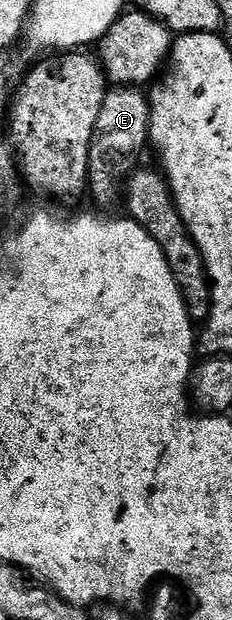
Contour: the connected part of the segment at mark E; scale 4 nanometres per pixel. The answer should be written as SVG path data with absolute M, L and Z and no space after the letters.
M113 88L106 93L89 149L87 190L101 206L120 199L130 174L138 169L137 153L149 142L149 99L141 88Z

